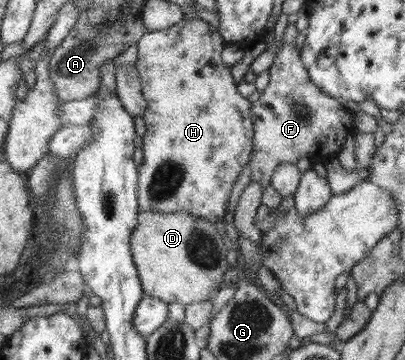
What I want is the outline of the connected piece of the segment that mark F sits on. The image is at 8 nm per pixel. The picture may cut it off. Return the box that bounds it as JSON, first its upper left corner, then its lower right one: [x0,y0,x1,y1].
[249,23,357,188]

